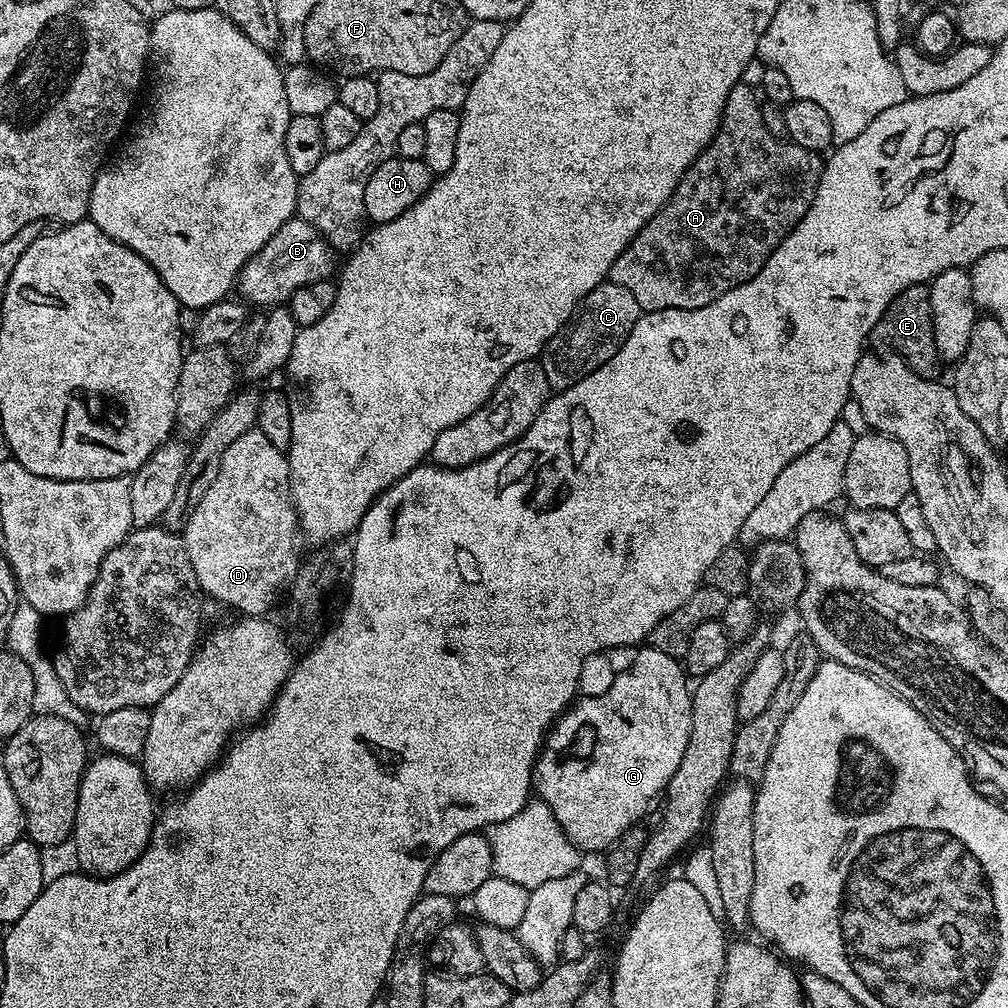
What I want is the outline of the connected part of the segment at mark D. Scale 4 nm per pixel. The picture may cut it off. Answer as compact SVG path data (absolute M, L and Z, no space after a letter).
M253 430L242 434L242 438L237 438L231 446L226 446L226 454L222 454L222 466L210 482L210 490L202 494L202 498L197 504L191 505L188 518L184 521L182 529L186 554L190 554L190 566L194 566L194 574L200 583L201 593L205 597L213 596L220 604L225 604L228 608L233 608L233 613L244 616L264 616L272 608L272 603L276 600L276 595L280 592L280 587L287 585L289 581L297 575L298 565L301 563L299 544L302 544L302 533L300 531L300 519L296 516L296 506L292 502L292 483L290 482L290 470L288 469L288 458L285 453L278 450L259 430Z

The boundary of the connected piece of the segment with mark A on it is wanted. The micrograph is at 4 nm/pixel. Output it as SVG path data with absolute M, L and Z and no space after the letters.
M739 83L734 86L734 90L730 90L730 94L726 98L726 106L722 110L720 125L714 134L712 143L704 148L700 157L688 167L686 174L678 182L672 197L661 206L658 214L654 214L654 218L650 218L650 222L646 222L646 226L642 226L640 233L630 242L630 246L626 246L626 250L622 250L622 254L618 254L614 266L608 271L608 280L630 290L630 294L634 294L634 302L638 302L638 306L644 312L657 312L667 308L701 308L714 302L714 298L722 298L722 294L750 282L750 278L754 278L754 274L758 274L762 270L762 266L768 261L770 254L774 254L777 246L787 238L790 230L794 230L794 226L798 226L798 222L806 214L806 210L810 210L810 202L814 202L814 194L818 190L820 181L821 153L811 152L787 139L780 139L770 134L766 130L765 123L762 122L761 105L762 100L755 87Z

